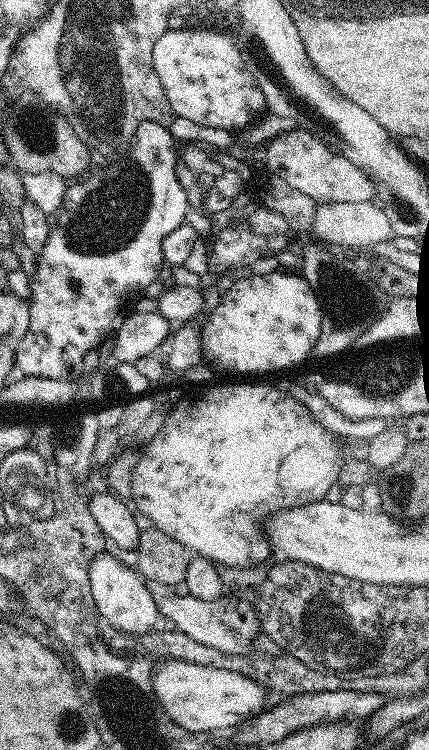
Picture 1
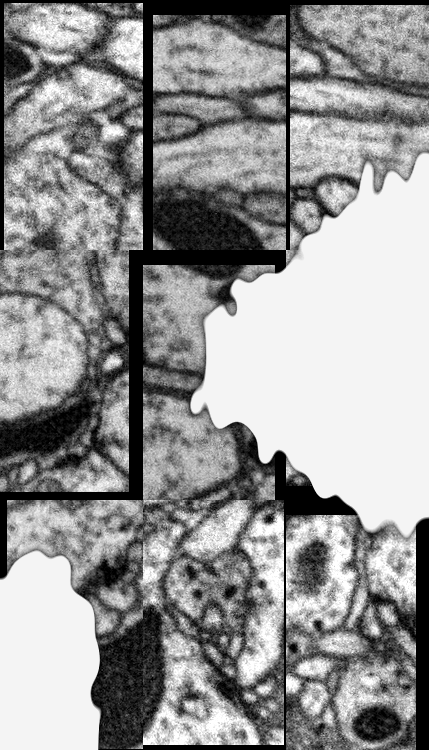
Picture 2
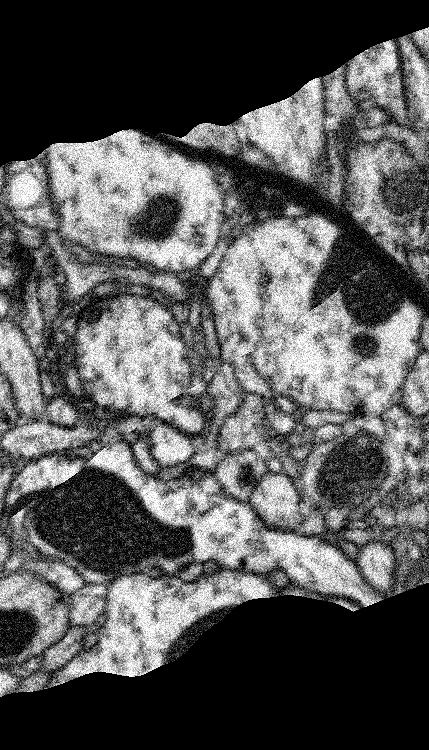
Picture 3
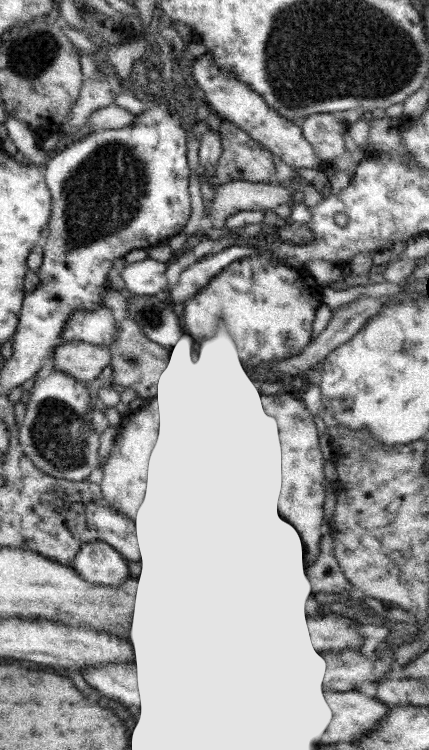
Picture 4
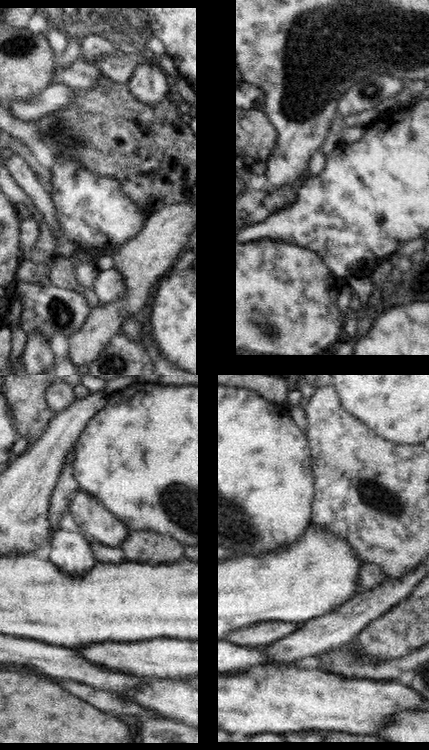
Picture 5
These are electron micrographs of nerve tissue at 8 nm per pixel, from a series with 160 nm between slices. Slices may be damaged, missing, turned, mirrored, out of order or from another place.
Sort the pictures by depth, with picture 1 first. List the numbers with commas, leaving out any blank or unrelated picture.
1, 3, 4, 2, 5

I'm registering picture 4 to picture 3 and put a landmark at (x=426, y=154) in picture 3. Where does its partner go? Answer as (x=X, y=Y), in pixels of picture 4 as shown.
(x=370, y=680)

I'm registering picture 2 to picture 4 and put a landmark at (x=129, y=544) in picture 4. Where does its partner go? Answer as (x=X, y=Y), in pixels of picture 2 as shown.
(x=305, y=211)

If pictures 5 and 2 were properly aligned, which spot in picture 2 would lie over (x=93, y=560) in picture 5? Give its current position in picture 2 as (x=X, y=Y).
(x=324, y=188)

